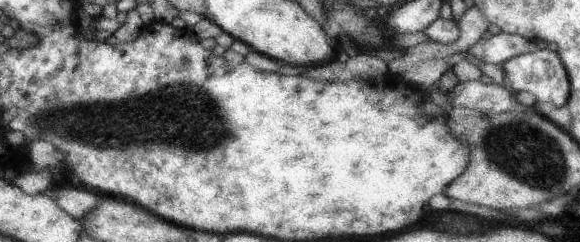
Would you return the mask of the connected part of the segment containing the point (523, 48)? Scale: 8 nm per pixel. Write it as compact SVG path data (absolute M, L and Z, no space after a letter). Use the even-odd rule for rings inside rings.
M500 32L489 39L479 39L470 45L466 52L485 63L499 65L508 59L534 52L539 48L540 44L517 34Z

